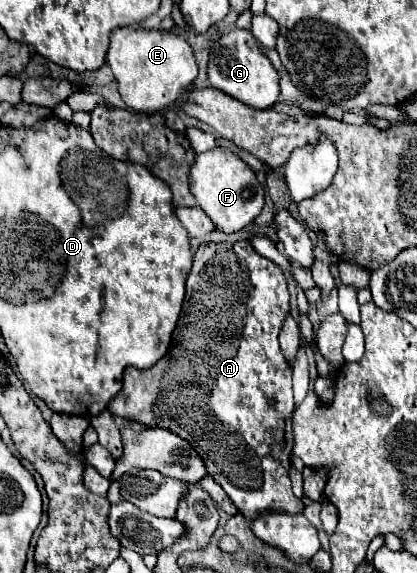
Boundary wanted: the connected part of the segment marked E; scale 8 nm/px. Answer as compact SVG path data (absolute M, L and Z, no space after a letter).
M135 27L115 29L111 33L107 63L113 69L125 105L143 113L157 113L169 107L197 77L197 65L189 43L179 35L157 29L151 31Z

